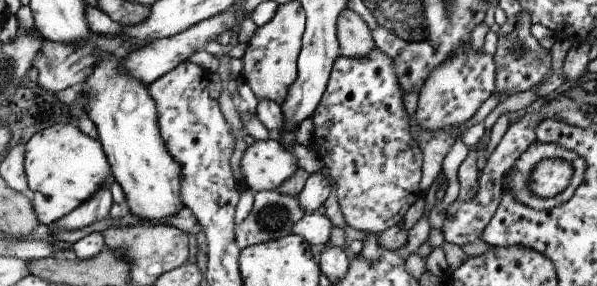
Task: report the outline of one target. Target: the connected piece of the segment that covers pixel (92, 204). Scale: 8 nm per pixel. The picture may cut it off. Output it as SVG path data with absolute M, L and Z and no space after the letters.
M103 185L98 190L98 193L81 203L73 212L52 222L48 226L49 233L53 234L58 228L75 230L84 226L91 226L91 224L109 217L109 209L112 202L114 201L109 187Z

